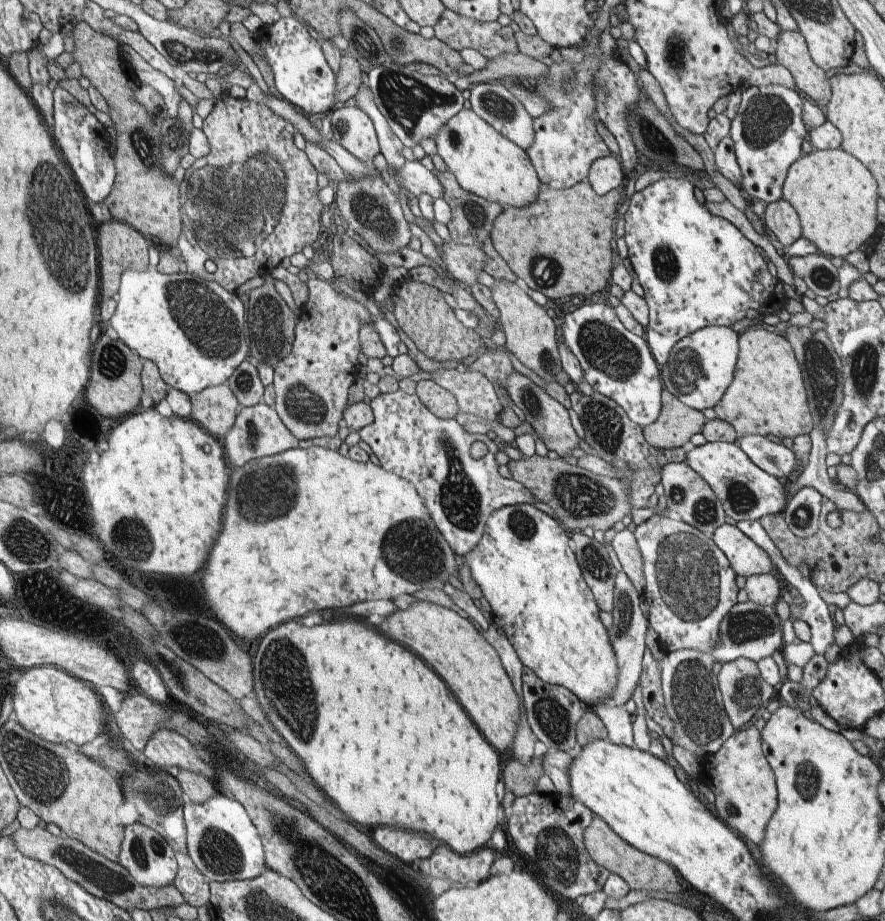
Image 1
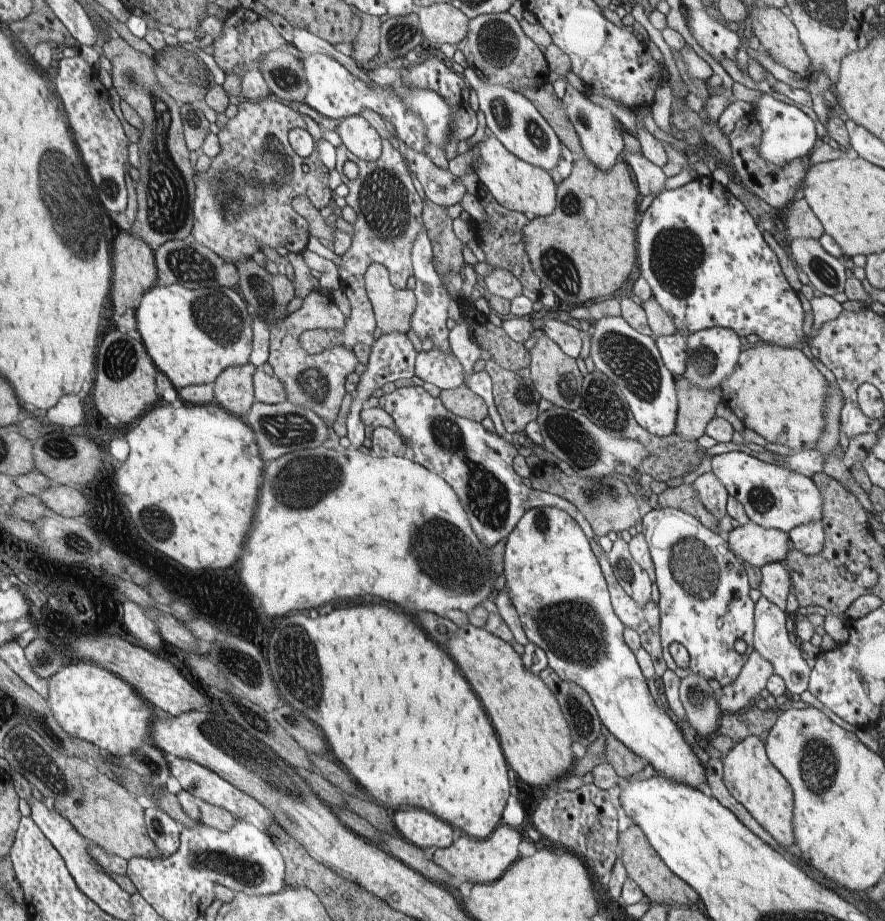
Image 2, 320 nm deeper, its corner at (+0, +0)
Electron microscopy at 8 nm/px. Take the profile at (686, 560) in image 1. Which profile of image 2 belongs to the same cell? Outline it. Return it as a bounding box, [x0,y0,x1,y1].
[642,507,755,687]

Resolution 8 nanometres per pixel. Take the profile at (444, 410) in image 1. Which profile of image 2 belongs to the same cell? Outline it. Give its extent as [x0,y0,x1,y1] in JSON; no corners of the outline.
[439,384,488,423]

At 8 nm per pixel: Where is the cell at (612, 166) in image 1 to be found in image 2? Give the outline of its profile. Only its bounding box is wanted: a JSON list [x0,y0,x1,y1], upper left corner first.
[563,83,626,171]

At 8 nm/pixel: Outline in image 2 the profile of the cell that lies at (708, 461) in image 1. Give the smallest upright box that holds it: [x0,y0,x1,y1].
[711,451,823,533]

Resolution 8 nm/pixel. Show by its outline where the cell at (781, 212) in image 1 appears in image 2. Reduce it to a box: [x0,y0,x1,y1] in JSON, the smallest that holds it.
[786,197,826,240]

